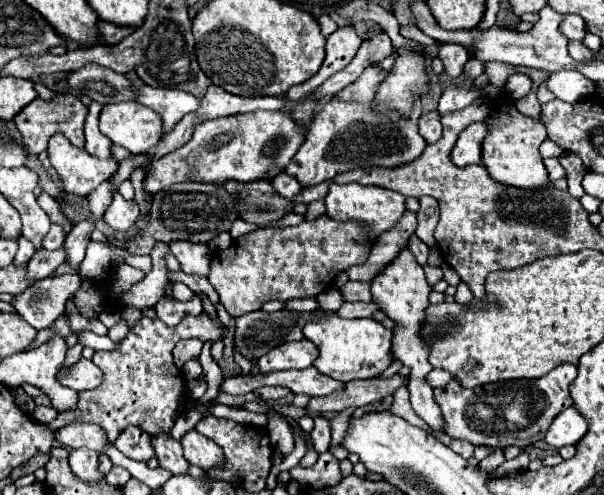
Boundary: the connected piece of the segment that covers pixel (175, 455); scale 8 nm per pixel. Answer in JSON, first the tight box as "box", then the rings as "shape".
{"box":[150,431,190,475],"shape":[[[164,431],[154,435],[150,441],[152,441],[154,453],[156,453],[162,469],[168,469],[172,475],[186,475],[188,473],[190,463],[186,463],[186,459],[182,457],[180,441],[176,441],[170,433],[164,433]]]}

